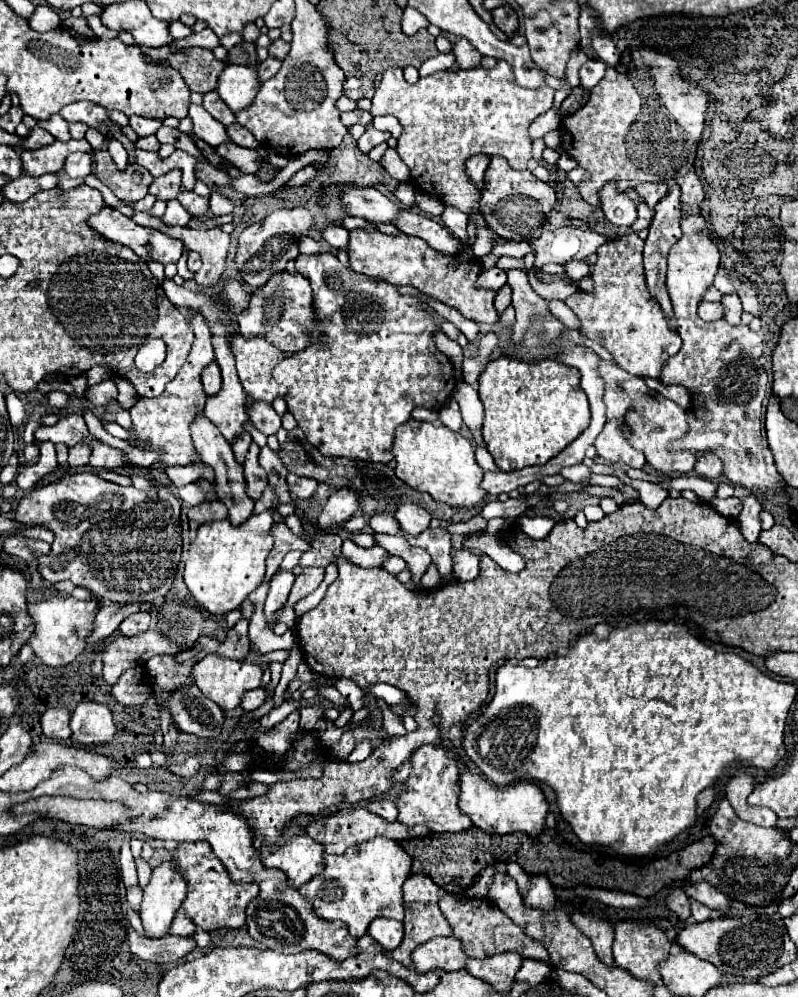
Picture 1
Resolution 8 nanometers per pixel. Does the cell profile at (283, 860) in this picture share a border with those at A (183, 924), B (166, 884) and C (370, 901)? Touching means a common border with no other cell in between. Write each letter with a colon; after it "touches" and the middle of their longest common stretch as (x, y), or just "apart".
A: apart
B: apart
C: touches (315, 874)

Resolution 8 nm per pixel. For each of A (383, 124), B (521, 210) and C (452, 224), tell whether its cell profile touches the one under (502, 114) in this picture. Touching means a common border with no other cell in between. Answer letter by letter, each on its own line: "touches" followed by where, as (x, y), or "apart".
A: touches (396, 118)
B: touches (483, 216)
C: touches (458, 210)

